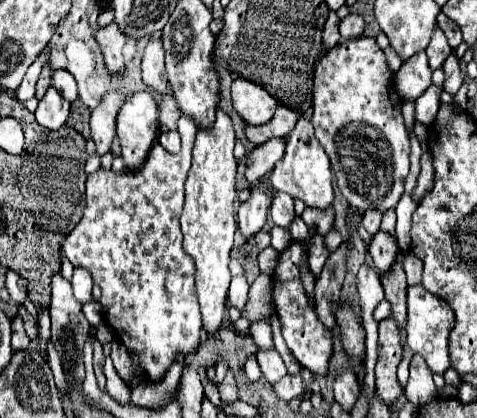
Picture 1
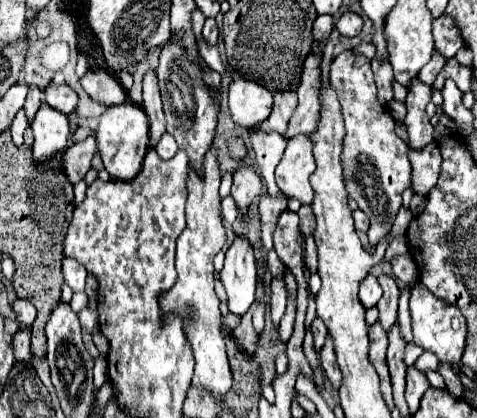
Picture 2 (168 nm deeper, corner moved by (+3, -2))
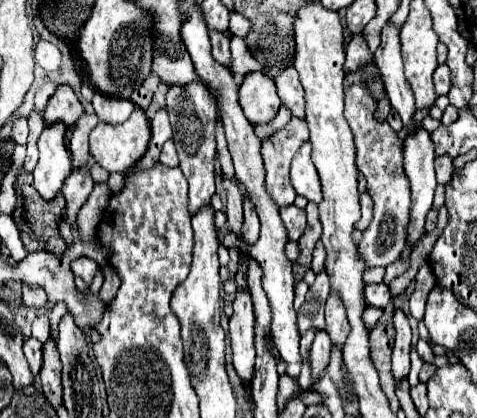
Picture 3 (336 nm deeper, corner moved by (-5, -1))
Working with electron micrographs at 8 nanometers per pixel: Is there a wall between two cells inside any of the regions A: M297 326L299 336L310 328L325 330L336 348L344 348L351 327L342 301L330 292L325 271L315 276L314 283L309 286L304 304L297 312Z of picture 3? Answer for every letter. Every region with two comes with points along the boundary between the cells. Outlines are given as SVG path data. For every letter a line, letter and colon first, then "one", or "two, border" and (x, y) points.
A: two, border (331, 292), (324, 304), (325, 329)

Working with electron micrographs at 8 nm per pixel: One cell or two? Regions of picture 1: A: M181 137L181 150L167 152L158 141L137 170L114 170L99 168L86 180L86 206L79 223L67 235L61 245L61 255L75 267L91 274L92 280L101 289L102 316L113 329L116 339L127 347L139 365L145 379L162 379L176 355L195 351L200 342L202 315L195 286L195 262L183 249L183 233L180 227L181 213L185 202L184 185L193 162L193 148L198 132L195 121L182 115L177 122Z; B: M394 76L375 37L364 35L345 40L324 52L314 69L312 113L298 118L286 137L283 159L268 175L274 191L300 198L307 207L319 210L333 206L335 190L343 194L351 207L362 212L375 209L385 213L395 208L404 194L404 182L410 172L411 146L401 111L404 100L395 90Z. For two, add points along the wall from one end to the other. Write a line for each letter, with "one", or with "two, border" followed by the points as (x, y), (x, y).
A: one
B: two, border (309, 116), (313, 133), (330, 163), (336, 189)

